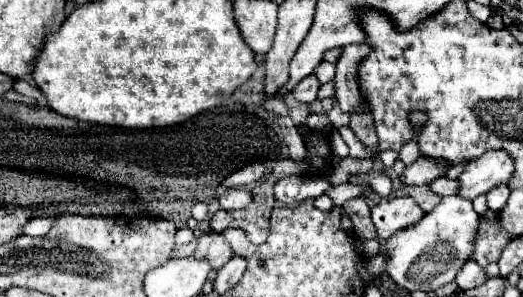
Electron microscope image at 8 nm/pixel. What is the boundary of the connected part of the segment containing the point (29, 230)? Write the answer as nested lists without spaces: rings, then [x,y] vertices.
[[[36,217],[24,225],[22,233],[32,237],[44,237],[52,229],[52,225],[56,225],[56,217]]]

